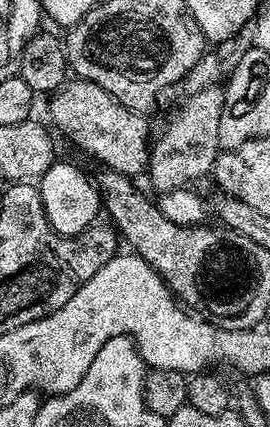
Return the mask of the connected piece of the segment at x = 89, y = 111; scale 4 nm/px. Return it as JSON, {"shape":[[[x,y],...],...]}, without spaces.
{"shape":[[[71,78],[49,96],[50,119],[82,150],[99,159],[111,171],[138,177],[147,170],[152,150],[147,116],[141,111],[125,107],[112,93],[87,79]]]}

